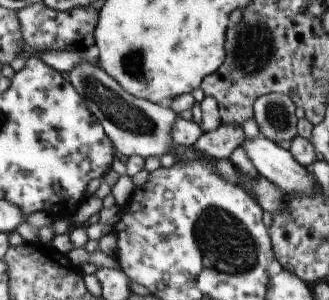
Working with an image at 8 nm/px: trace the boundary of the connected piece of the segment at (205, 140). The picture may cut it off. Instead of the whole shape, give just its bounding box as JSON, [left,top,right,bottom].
[191,122,244,160]

